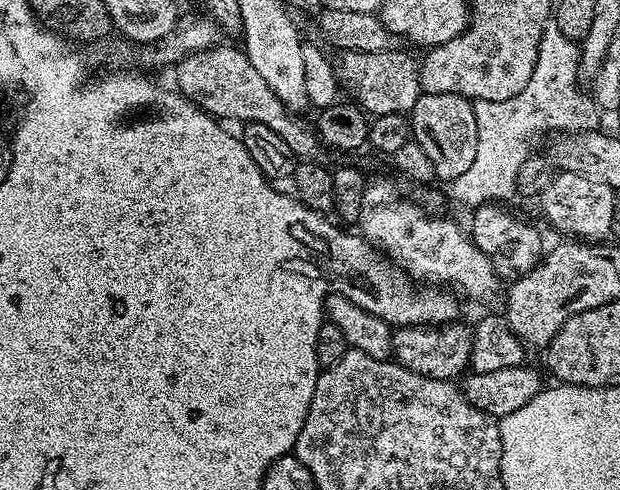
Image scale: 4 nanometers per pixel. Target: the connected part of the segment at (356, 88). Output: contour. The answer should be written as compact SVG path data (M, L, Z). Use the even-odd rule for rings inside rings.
M402 49L380 53L344 51L341 52L340 58L342 60L337 60L336 71L345 90L347 87L355 95L351 96L362 110L371 116L409 113L416 105L416 101L424 94L418 80L419 64L412 56L405 55Z

